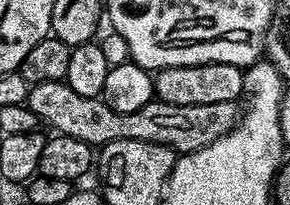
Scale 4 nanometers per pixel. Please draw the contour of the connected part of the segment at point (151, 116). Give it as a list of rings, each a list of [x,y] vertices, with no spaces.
[[[66,80],[32,86],[25,105],[39,117],[44,127],[52,126],[55,134],[73,136],[73,140],[85,140],[85,144],[92,148],[108,146],[113,140],[145,140],[169,146],[179,154],[213,144],[213,140],[225,136],[235,127],[241,114],[239,102],[178,106],[158,100],[145,104],[145,108],[137,108],[137,112],[113,112],[102,97],[80,96],[69,88]]]

